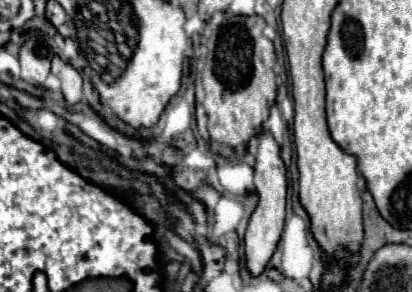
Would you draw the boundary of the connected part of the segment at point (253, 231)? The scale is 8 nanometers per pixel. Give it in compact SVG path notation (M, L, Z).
M263 131L259 135L257 145L257 161L255 161L255 191L259 193L259 205L253 211L249 219L249 227L245 233L245 255L247 255L247 267L253 275L259 275L265 265L269 263L271 255L277 249L281 231L283 231L283 219L285 219L285 205L287 205L287 177L285 177L285 163L281 159L279 143L273 139L271 131Z

